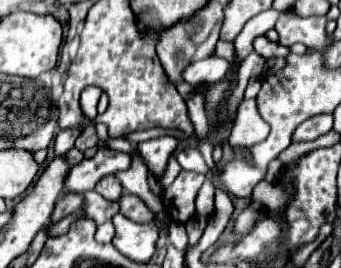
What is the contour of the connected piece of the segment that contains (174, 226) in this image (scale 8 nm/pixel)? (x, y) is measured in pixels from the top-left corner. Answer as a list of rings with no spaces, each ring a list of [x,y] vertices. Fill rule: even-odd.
[[[179,222],[169,224],[169,242],[179,250],[187,248],[187,232],[185,232],[183,224],[179,224]]]

